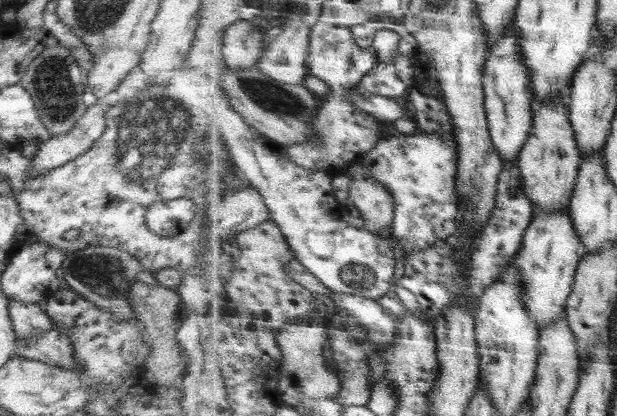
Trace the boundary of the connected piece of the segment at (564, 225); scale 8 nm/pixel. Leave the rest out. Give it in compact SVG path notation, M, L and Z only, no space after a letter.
M569 206L554 212L541 212L534 217L517 258L519 269L523 272L522 279L526 281L526 308L530 308L530 314L538 321L540 332L546 324L556 322L568 310L578 269L586 253Z

